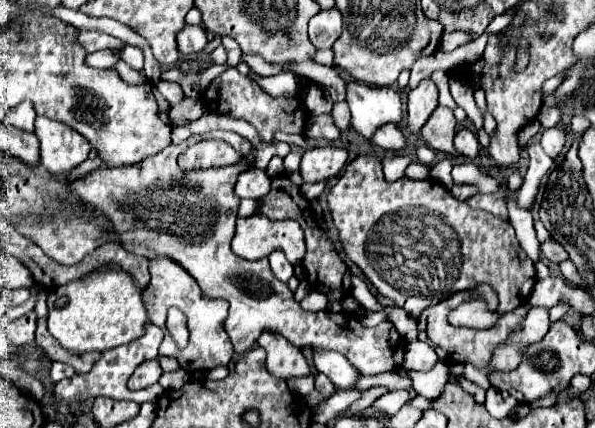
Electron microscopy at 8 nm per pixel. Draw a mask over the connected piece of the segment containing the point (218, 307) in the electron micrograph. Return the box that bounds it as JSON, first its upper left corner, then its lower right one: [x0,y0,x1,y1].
[143,256,233,372]

